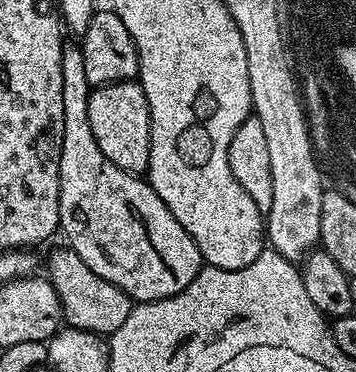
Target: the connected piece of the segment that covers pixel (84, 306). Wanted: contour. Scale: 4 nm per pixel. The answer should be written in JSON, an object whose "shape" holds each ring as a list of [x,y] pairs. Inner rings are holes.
{"shape":[[[70,248],[53,250],[49,254],[47,277],[55,288],[61,305],[61,316],[66,327],[74,330],[92,330],[98,336],[108,336],[123,325],[135,302],[115,284],[108,283],[90,270]]]}

